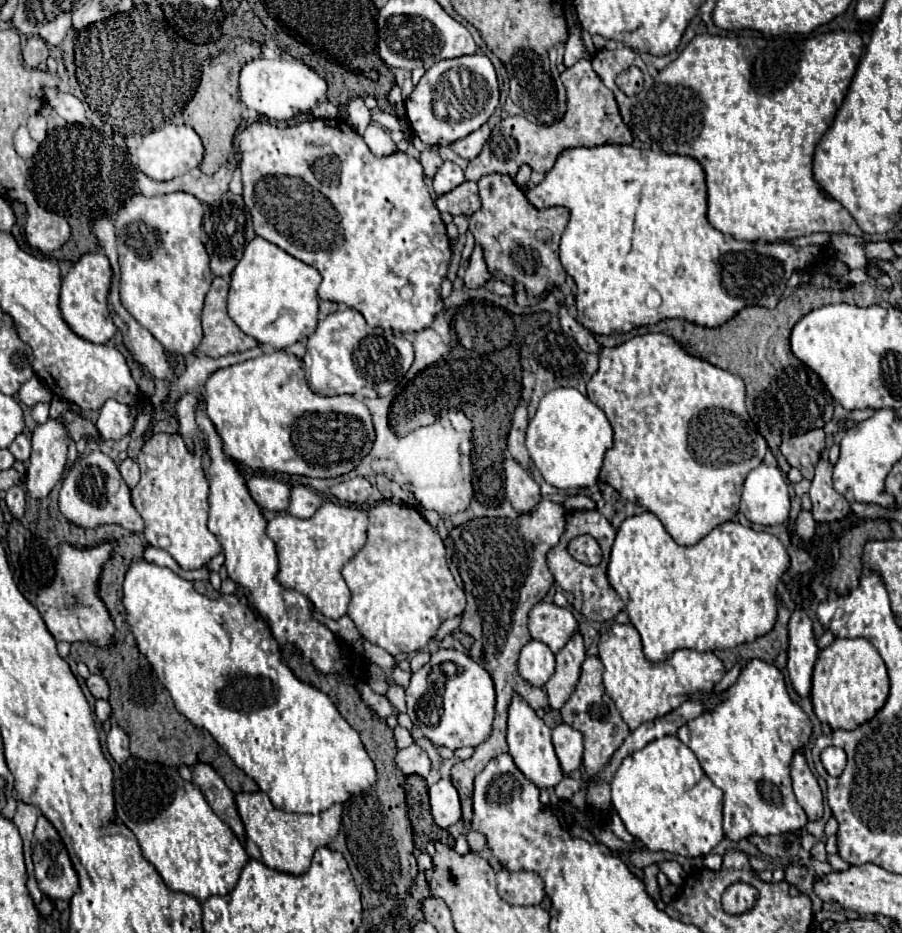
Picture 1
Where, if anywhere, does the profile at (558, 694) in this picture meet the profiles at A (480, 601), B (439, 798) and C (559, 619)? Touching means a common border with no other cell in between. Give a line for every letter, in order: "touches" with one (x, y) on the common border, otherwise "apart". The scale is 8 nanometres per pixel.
A: touches (547, 700)
B: apart
C: touches (566, 642)

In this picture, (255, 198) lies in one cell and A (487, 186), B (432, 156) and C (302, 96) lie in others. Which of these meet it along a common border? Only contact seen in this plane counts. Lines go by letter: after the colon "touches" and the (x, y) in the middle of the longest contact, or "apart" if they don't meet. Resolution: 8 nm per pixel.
A: apart
B: touches (422, 168)
C: touches (264, 118)

